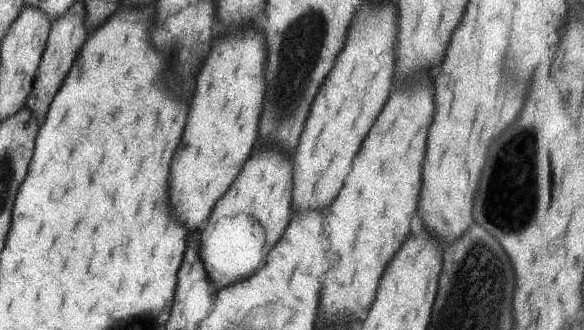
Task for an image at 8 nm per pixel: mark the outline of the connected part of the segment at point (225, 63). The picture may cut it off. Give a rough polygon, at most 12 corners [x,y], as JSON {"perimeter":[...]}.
{"perimeter":[[220,36],[168,172],[170,216],[204,226],[251,153],[266,44]]}

